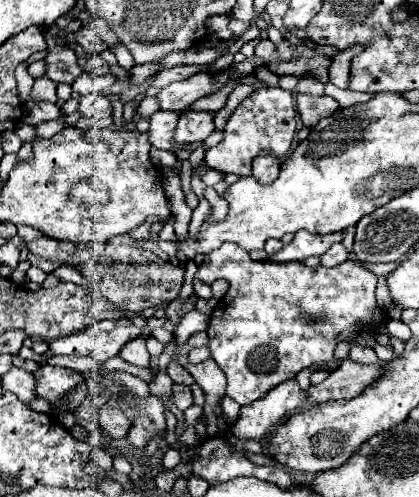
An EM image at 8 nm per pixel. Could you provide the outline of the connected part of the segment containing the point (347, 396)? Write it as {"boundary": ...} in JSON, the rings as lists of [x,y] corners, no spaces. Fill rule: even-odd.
{"boundary":[[[346,360],[340,364],[338,370],[330,372],[330,376],[324,382],[320,382],[318,386],[310,386],[306,392],[308,396],[312,396],[312,404],[328,400],[352,400],[380,376],[382,366],[384,362],[364,366]]]}

